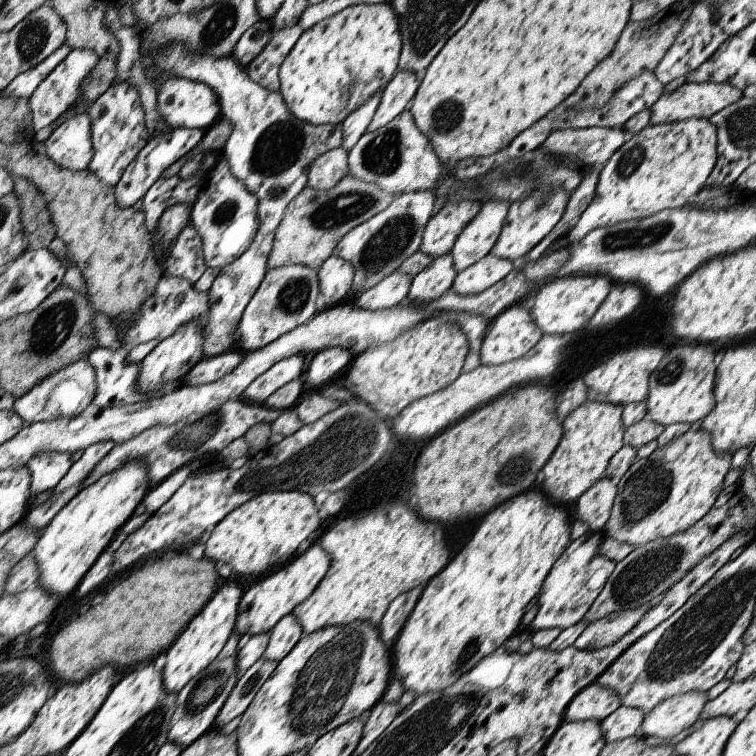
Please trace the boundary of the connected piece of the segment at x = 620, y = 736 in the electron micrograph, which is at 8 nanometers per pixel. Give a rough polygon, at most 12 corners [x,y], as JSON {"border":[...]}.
{"border":[[620,705],[600,722],[611,743],[636,736],[643,710]]}

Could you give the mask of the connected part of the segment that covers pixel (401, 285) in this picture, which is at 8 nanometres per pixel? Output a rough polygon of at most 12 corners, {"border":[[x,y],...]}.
{"border":[[394,271],[353,300],[379,311],[403,303],[412,277]]}

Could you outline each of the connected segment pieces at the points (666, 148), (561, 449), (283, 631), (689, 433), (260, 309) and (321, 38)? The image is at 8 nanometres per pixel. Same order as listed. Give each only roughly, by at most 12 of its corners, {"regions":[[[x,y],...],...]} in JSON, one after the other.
{"regions":[[[645,126],[601,168],[564,238],[679,209],[706,187],[717,126]],[[584,401],[542,467],[552,502],[578,500],[623,447],[623,405]],[[293,613],[268,633],[263,657],[282,660],[304,635]],[[688,429],[636,458],[602,534],[640,546],[717,501],[730,453]],[[310,266],[266,271],[238,324],[239,350],[264,348],[316,316]],[[391,3],[307,28],[279,68],[296,119],[341,124],[391,81]]]}

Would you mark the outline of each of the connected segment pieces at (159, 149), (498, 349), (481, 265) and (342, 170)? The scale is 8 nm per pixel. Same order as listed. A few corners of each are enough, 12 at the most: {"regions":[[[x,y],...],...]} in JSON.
{"regions":[[[177,128],[150,138],[114,186],[134,206],[205,130]],[[529,305],[488,324],[481,364],[522,358],[542,338]],[[488,253],[459,272],[452,289],[473,295],[501,281],[515,266]],[[341,146],[315,158],[307,186],[328,190],[346,175],[349,151]]]}

